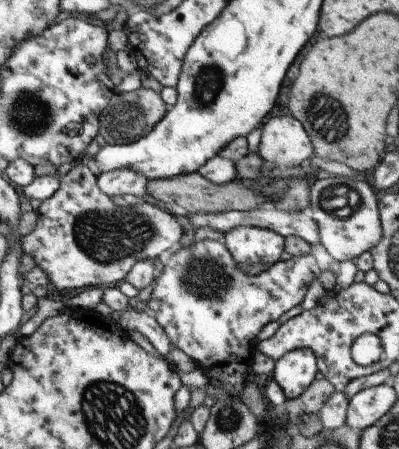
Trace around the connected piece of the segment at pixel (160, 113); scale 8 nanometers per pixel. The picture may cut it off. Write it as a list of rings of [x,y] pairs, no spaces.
[[[137,88],[133,92],[115,92],[107,107],[102,111],[98,134],[107,145],[127,145],[146,136],[166,114],[168,106],[163,103],[157,92],[147,88]]]

